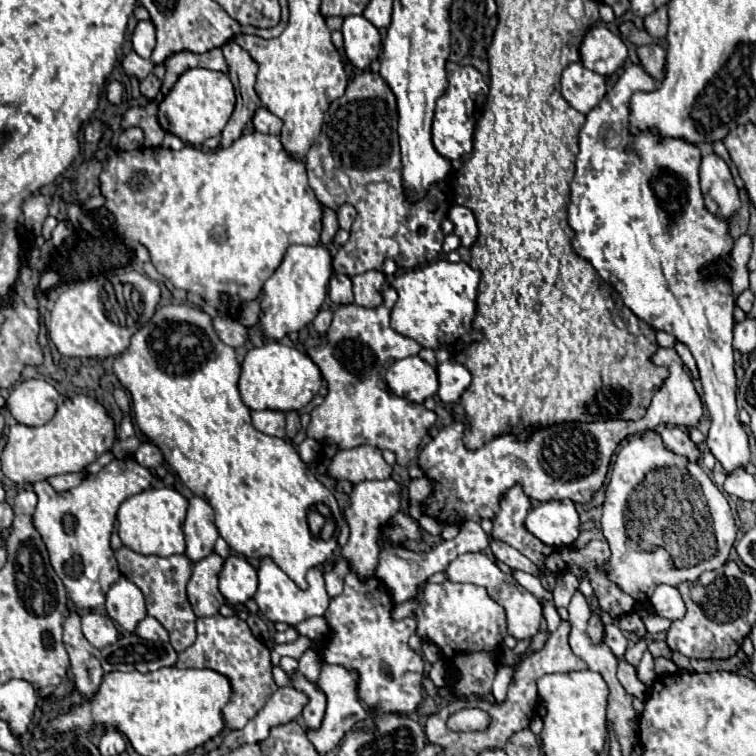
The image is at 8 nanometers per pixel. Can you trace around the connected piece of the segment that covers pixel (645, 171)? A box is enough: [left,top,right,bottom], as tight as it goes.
[569,63,749,471]

